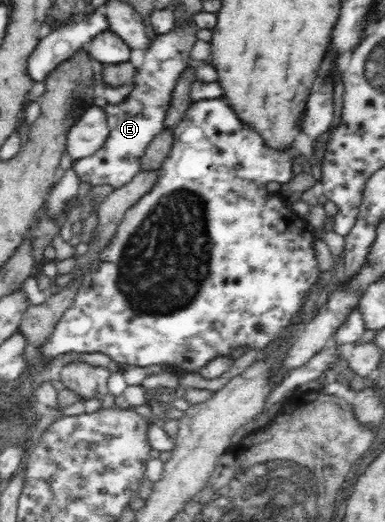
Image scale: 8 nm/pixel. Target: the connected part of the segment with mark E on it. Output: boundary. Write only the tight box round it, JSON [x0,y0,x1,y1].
[72,16,197,189]

